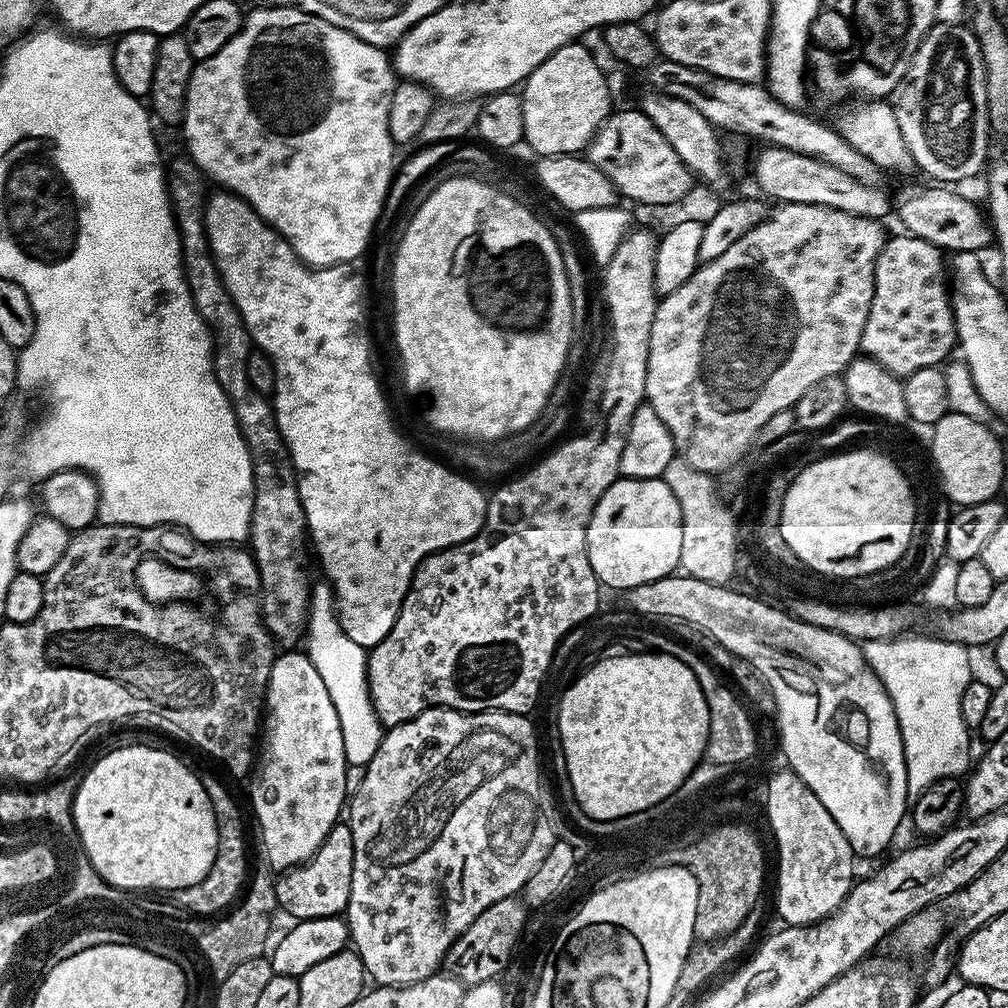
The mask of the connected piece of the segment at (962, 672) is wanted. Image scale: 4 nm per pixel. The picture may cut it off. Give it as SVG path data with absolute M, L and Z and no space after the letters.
M908 635L890 640L865 640L862 647L865 662L884 683L896 711L904 743L908 791L919 794L939 779L960 778L969 771L970 729L962 722L962 690L974 679L974 672L965 645L935 635Z

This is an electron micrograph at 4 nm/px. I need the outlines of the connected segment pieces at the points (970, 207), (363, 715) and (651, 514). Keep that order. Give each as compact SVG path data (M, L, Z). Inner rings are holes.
M932 186L936 188L908 188L901 194L897 200L894 200L894 208L896 204L896 212L900 215L900 220L904 223L903 231L909 236L917 236L926 242L933 244L935 248L943 250L948 254L957 252L975 252L983 253L983 248L987 244L991 245L994 240L992 225L986 219L985 213L972 200L967 200L964 196L959 196L956 192L951 192L948 186Z
M327 583L313 587L310 592L308 626L306 629L306 651L314 670L322 674L326 690L330 690L330 702L338 710L338 722L342 726L344 762L347 765L366 766L378 754L378 746L386 731L372 705L368 689L368 652L358 642L346 638L346 630L336 617L334 593Z
M662 478L616 480L594 506L586 534L588 557L605 589L627 590L673 575L682 558L682 510Z

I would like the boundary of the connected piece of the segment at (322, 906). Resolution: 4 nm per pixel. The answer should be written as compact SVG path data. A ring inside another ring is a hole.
M338 822L326 834L322 846L304 864L281 871L275 877L279 911L293 921L339 917L347 913L350 882L354 878L354 834L346 822Z

